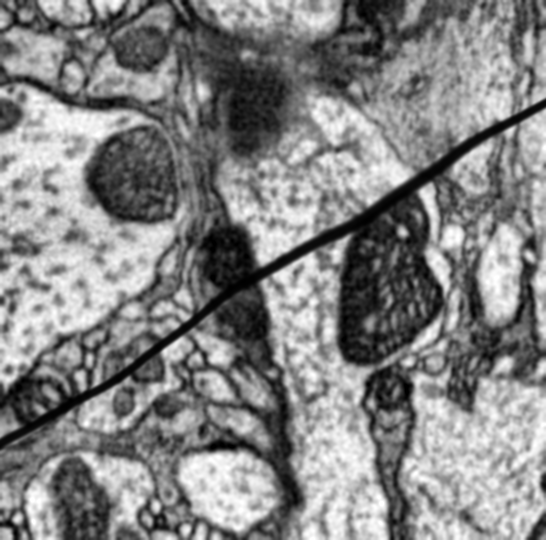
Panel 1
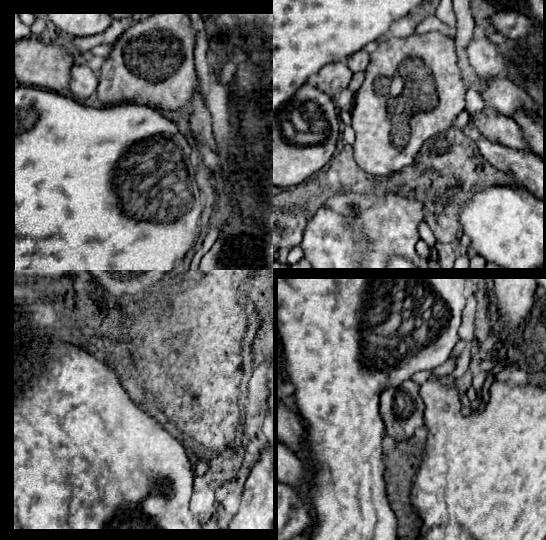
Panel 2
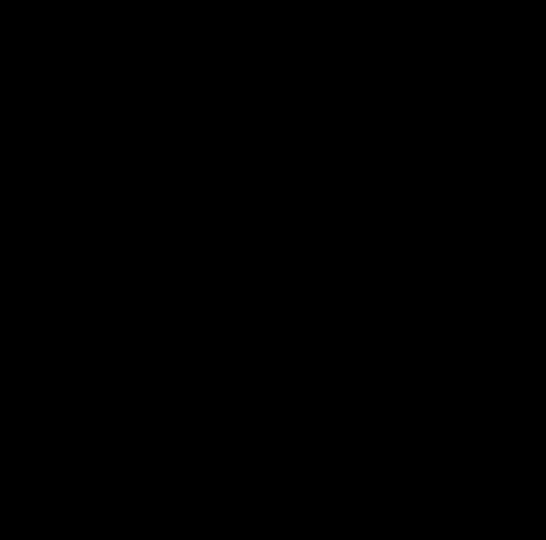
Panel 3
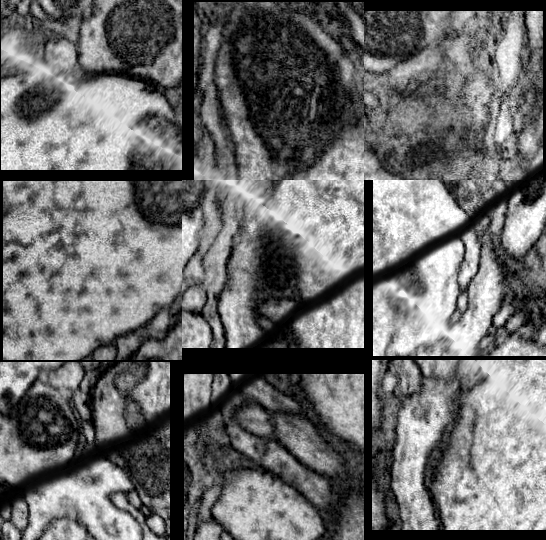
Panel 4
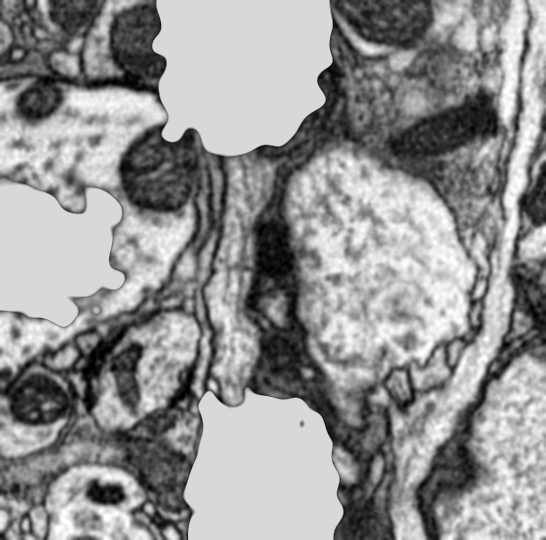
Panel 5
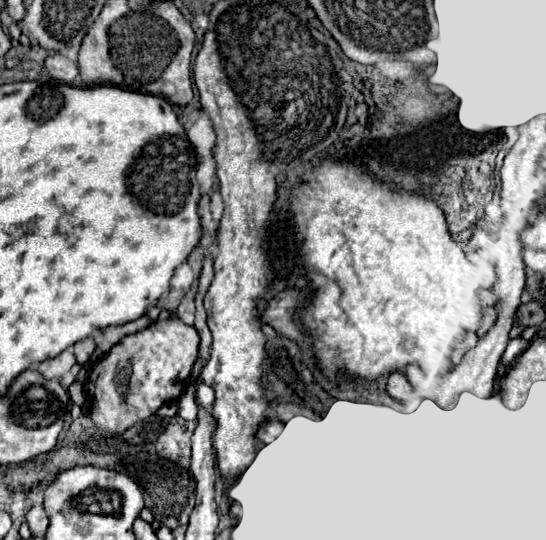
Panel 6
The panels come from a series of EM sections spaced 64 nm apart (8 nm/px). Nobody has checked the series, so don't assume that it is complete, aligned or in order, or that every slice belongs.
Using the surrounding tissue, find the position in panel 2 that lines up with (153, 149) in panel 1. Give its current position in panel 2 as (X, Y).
(162, 153)

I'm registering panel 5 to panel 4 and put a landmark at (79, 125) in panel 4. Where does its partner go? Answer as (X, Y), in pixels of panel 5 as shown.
(68, 125)

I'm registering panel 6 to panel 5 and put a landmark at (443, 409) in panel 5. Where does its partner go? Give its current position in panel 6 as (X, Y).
(446, 403)

